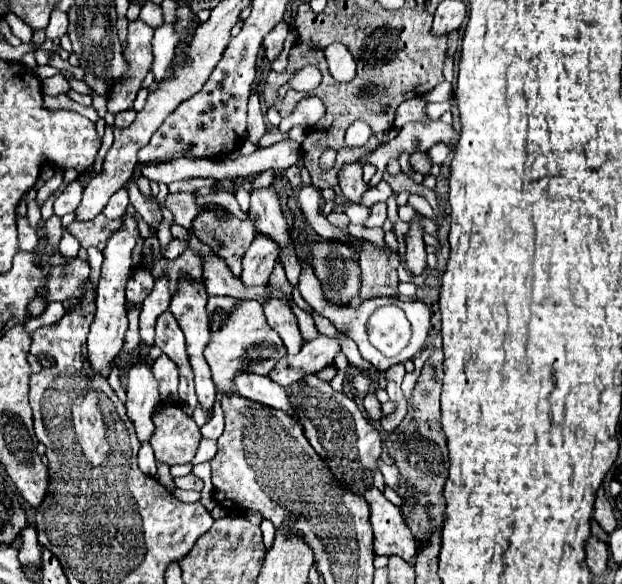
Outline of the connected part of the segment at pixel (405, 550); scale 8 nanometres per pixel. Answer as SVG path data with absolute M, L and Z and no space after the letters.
M370 486L364 492L364 500L370 506L370 524L374 530L374 554L376 556L402 556L406 562L412 562L418 548L412 532L402 520L400 508L384 498L384 494Z

